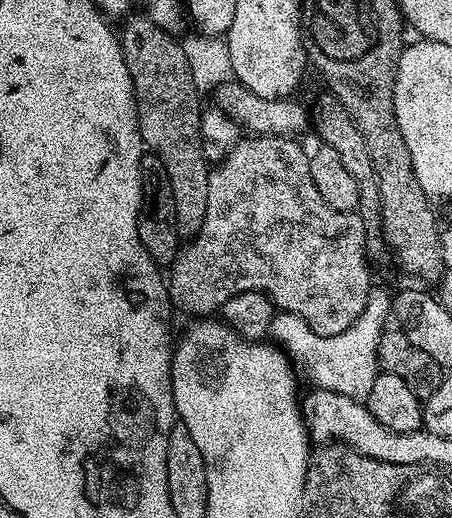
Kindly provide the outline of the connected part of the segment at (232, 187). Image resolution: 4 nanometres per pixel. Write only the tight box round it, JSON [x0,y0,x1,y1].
[167,136,373,336]

